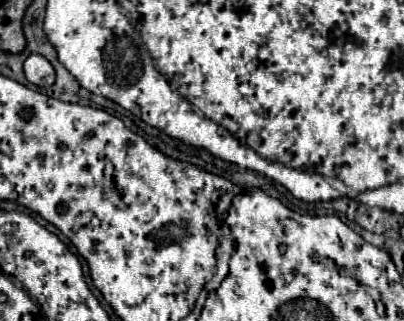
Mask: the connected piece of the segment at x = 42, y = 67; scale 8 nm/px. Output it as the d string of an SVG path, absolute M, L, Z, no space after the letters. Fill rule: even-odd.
M30 54L24 62L24 74L26 80L40 86L40 88L48 88L54 84L54 68L52 64L40 56L40 54Z

